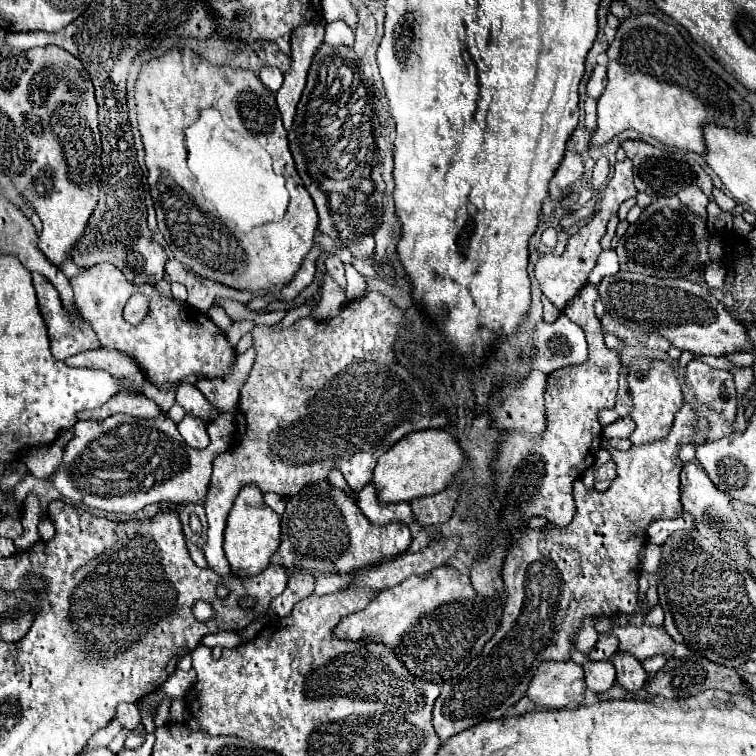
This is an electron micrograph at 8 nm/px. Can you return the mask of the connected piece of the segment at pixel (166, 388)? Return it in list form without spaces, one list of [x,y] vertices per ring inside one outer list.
[[[144,380],[144,386],[142,386],[142,394],[148,396],[150,400],[154,400],[162,412],[168,412],[172,406],[174,406],[174,394],[176,394],[176,386],[178,384],[164,384],[164,386],[154,386],[154,384],[148,384]]]

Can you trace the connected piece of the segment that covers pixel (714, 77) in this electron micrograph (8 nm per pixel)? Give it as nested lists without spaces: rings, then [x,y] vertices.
[[[652,14],[632,16],[618,28],[608,48],[608,60],[608,84],[598,98],[598,128],[588,148],[608,144],[626,128],[652,136],[666,146],[698,154],[706,150],[702,132],[706,124],[750,134],[752,106],[718,74],[704,66],[678,26],[666,24]]]

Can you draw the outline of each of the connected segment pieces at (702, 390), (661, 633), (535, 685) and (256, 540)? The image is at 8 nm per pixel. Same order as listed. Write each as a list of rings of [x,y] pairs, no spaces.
[[[692,360],[685,367],[682,386],[692,386],[696,398],[714,408],[724,420],[736,418],[736,390],[734,376],[724,370],[714,370],[700,360]]]
[[[614,624],[614,634],[620,640],[618,650],[630,652],[638,660],[646,660],[652,656],[670,656],[670,658],[684,658],[688,648],[670,640],[670,634],[664,630],[664,626],[626,626],[620,628]]]
[[[546,662],[538,666],[528,686],[528,696],[538,706],[564,708],[570,702],[584,700],[584,670],[576,662]]]
[[[244,486],[234,506],[228,514],[228,524],[224,530],[224,552],[234,576],[254,576],[262,572],[272,554],[280,546],[280,518],[262,500],[262,492],[256,486]]]

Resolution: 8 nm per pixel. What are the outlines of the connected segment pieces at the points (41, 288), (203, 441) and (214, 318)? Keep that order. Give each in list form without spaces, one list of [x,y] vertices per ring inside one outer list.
[[[34,272],[32,278],[38,294],[38,306],[48,326],[52,354],[58,360],[66,360],[68,356],[100,348],[92,328],[80,316],[70,318],[70,314],[64,312],[58,292],[54,292],[54,286],[38,272]]]
[[[186,414],[186,418],[178,424],[178,432],[180,432],[182,438],[186,440],[186,444],[192,446],[192,448],[204,450],[204,448],[210,444],[210,438],[208,438],[208,434],[206,434],[204,420],[198,420],[196,416]]]
[[[211,307],[208,317],[218,328],[222,328],[222,332],[228,332],[228,328],[232,326],[232,320],[228,318],[228,314],[226,314],[223,308]]]

